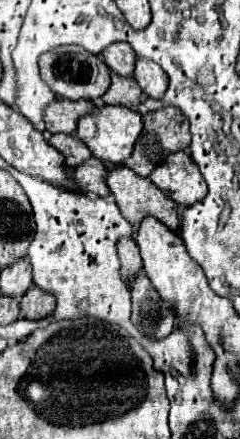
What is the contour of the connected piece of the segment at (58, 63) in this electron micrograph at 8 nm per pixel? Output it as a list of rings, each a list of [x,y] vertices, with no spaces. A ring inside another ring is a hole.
[[[63,46],[63,48],[57,48],[55,52],[43,54],[39,60],[39,68],[41,68],[43,82],[57,94],[57,98],[95,100],[95,98],[101,98],[111,84],[111,72],[107,64],[99,56],[89,54],[79,46]]]

